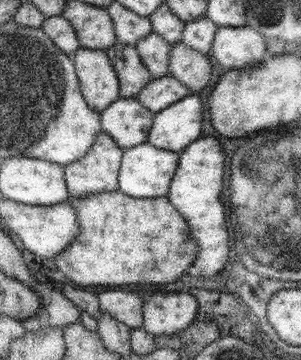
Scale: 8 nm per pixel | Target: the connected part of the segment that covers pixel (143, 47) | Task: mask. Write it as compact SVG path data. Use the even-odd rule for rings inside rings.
M152 32L136 43L135 48L152 77L158 79L169 73L169 55L173 45L162 36Z

